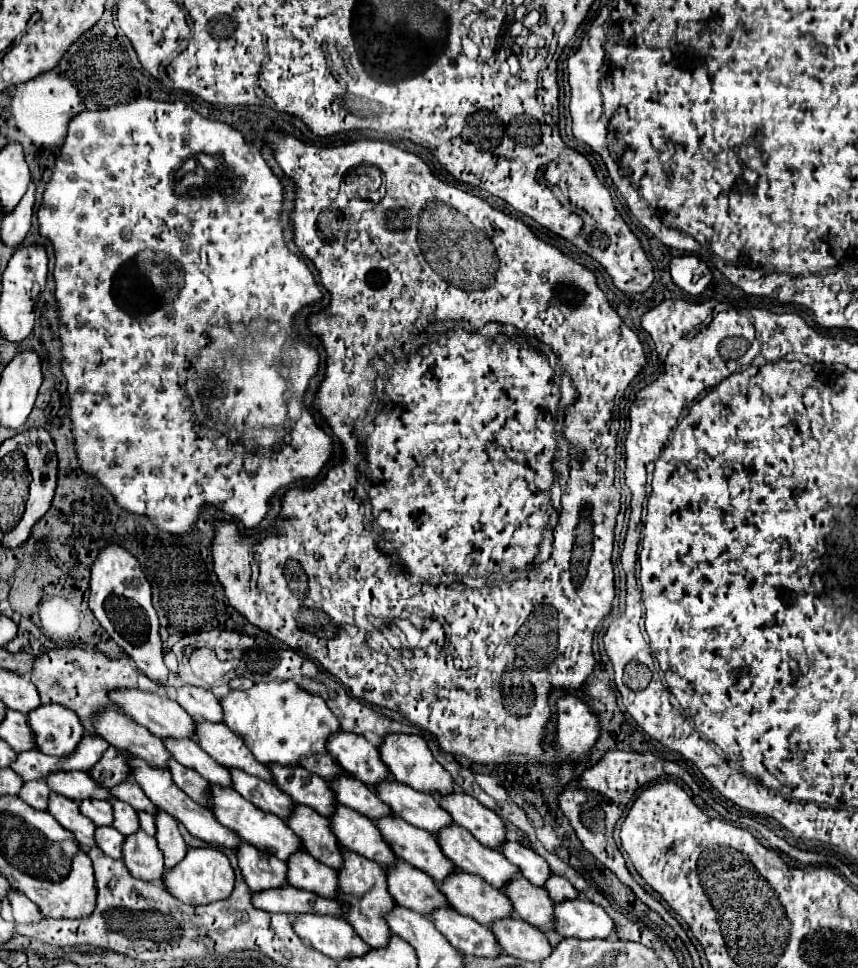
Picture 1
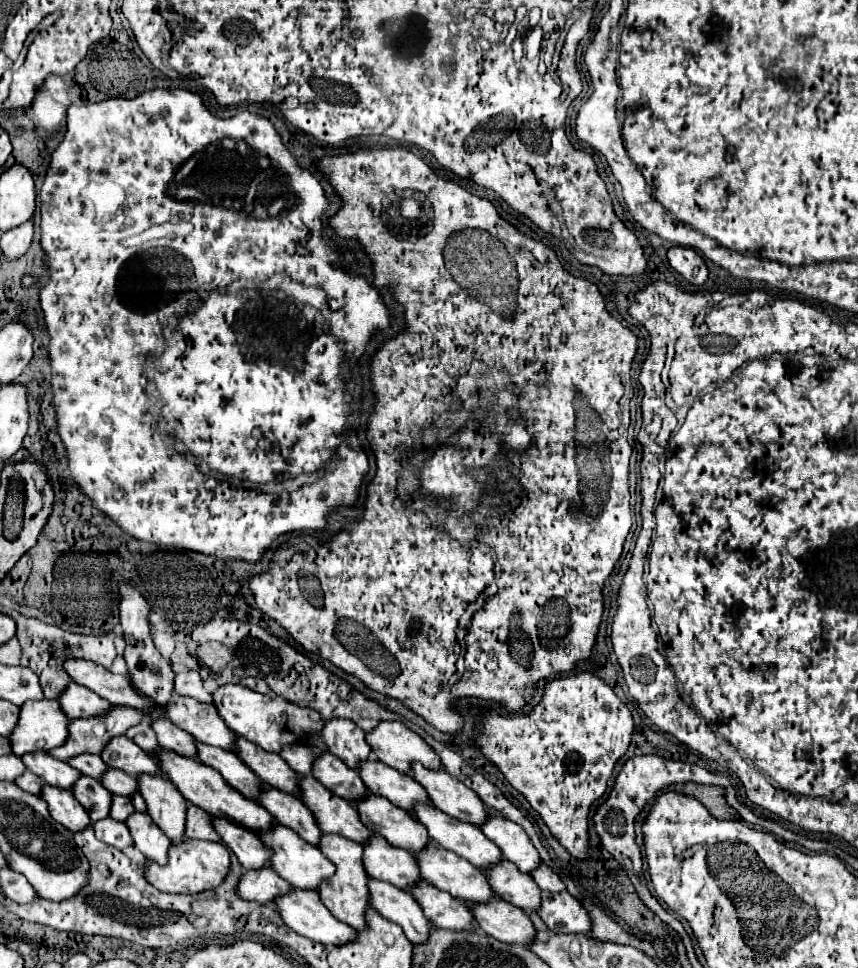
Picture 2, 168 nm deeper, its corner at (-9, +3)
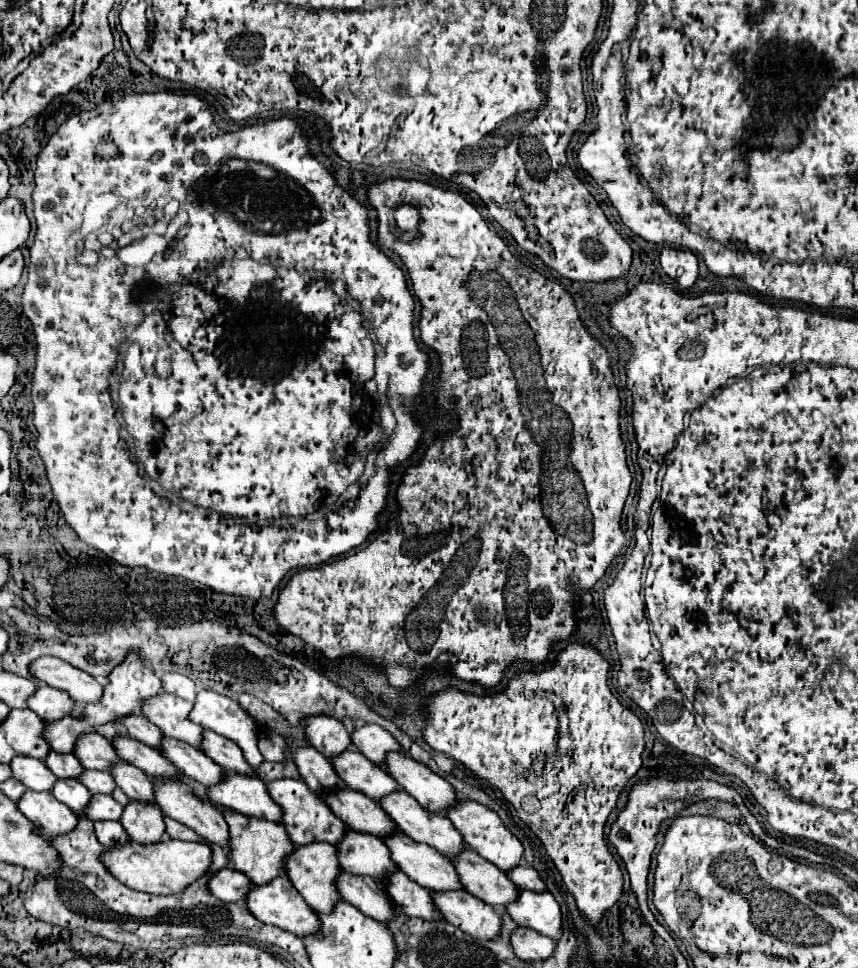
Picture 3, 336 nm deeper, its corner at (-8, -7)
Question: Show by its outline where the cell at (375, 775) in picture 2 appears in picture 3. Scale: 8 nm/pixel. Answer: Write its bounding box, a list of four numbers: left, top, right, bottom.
[331,747,399,801]

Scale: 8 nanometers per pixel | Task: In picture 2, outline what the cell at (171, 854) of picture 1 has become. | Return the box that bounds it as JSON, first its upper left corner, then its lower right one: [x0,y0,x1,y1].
[138,775,186,843]

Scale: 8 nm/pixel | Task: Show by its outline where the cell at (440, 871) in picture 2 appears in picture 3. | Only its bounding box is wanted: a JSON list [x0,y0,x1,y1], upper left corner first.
[383,833,463,893]

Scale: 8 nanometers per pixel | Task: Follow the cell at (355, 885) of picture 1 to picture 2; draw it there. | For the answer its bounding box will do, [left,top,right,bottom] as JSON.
[318,835,368,929]

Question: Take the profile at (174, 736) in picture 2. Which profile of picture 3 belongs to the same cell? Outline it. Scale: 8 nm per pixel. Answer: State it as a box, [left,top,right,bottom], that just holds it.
[121,715,163,749]

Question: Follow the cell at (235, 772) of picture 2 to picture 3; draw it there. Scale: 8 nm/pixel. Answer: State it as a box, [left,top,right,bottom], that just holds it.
[161,737,225,787]

